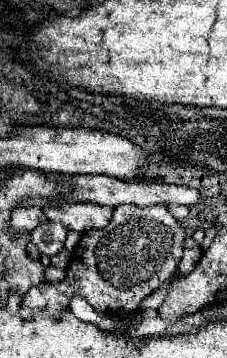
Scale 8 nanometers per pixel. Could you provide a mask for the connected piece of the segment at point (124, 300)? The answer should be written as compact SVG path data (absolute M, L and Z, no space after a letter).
M118 205L106 229L82 233L62 281L42 283L28 289L22 299L22 317L26 317L26 311L34 309L50 309L52 313L66 309L74 295L84 297L100 313L134 313L144 297L178 273L178 263L184 253L184 239L186 231L168 211L168 205Z

